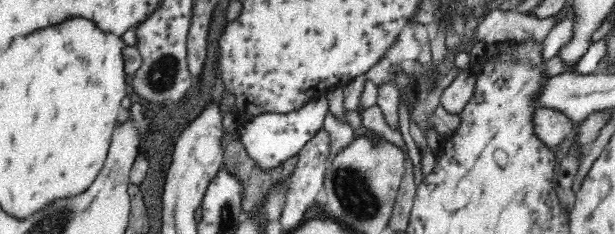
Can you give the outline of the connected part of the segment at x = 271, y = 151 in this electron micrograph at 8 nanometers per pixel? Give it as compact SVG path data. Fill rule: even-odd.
M325 94L287 114L261 113L240 129L244 149L262 170L276 169L276 166L282 165L290 156L298 155L306 143L322 129L325 117L330 112L328 101Z

